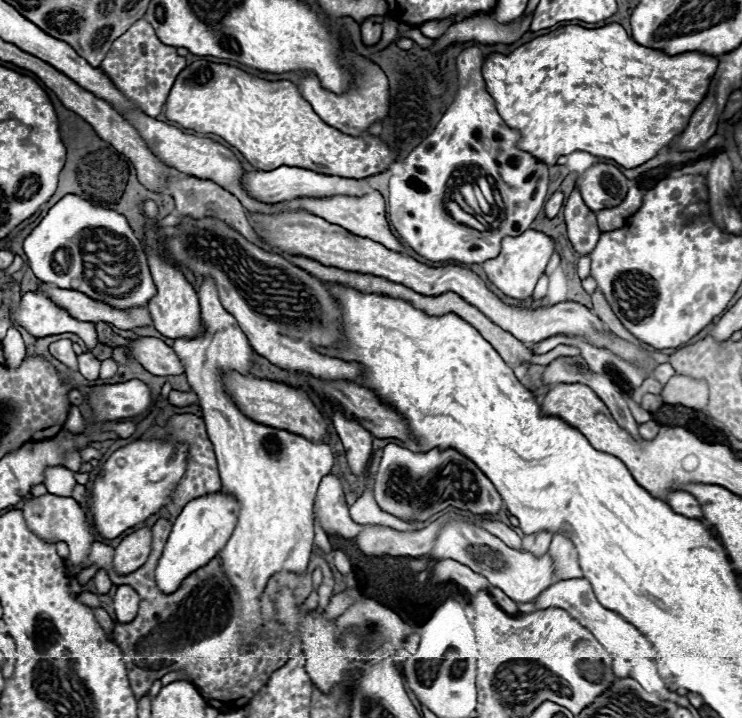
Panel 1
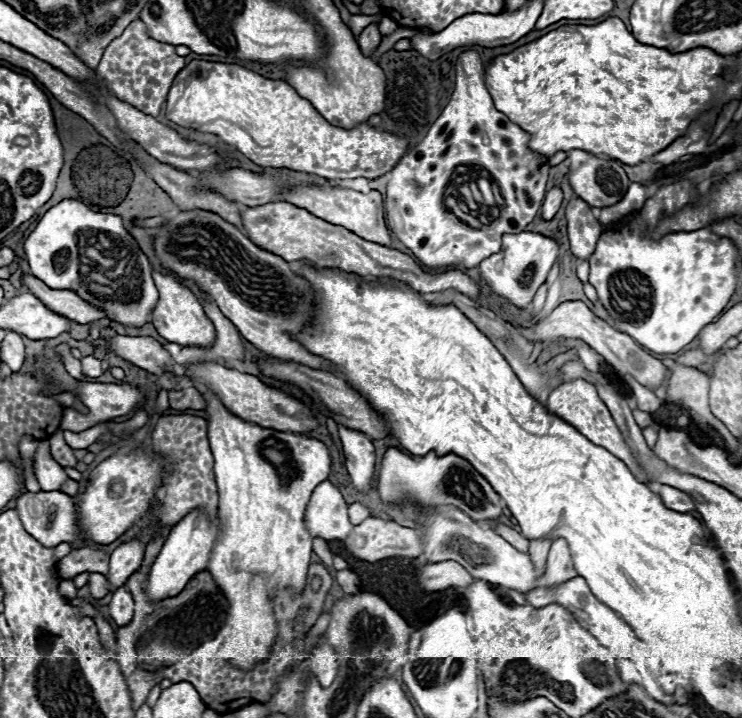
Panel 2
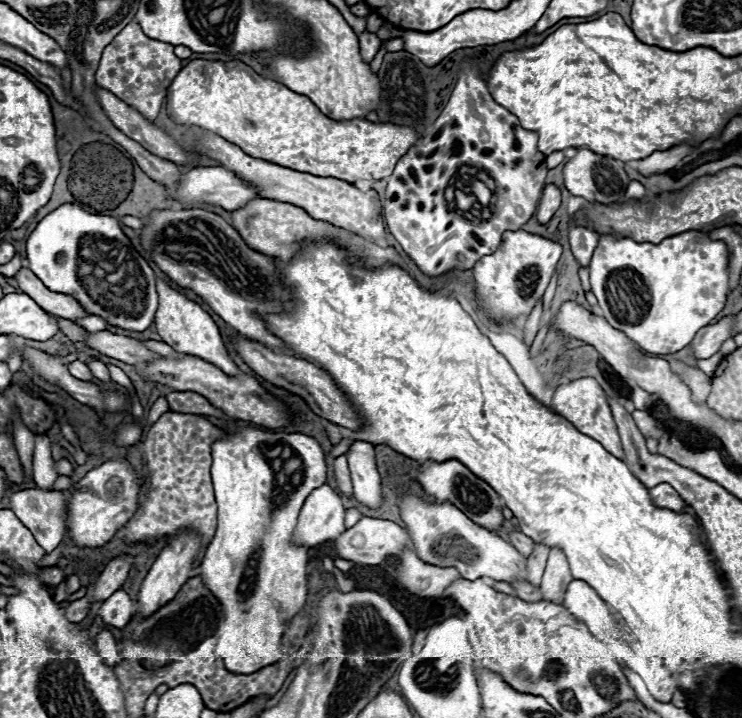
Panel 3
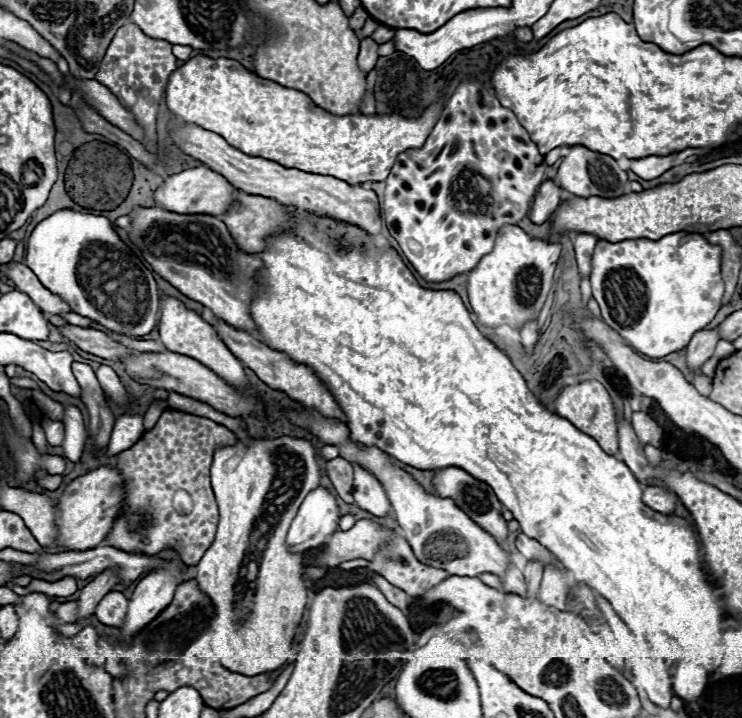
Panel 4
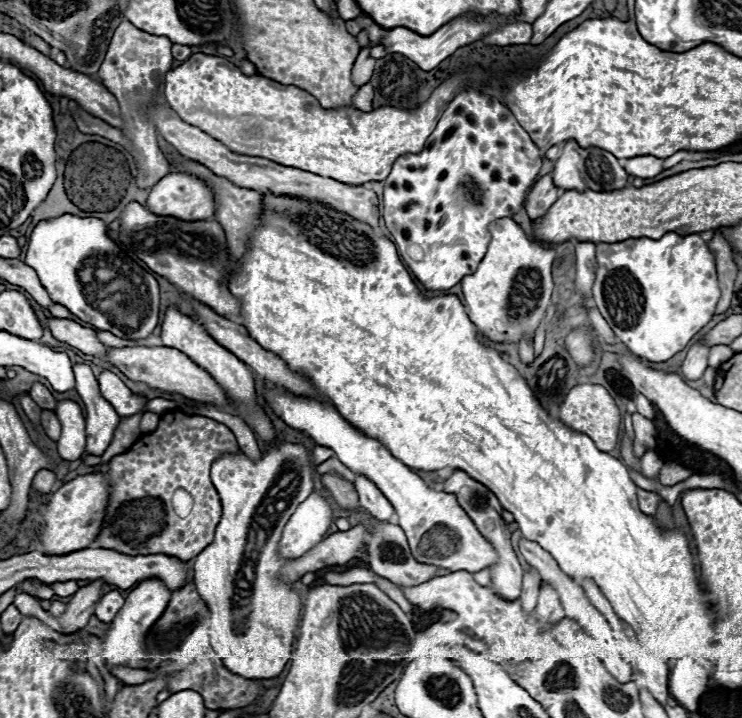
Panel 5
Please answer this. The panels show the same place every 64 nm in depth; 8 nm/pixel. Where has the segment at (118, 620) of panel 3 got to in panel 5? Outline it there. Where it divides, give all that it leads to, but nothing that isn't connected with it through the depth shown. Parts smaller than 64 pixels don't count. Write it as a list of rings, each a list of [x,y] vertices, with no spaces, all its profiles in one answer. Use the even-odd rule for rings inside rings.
[[[118,590],[106,592],[106,594],[98,600],[94,614],[96,614],[98,620],[102,620],[102,622],[110,622],[110,620],[116,616],[116,612],[122,608],[122,604],[124,604],[124,596],[122,596]]]

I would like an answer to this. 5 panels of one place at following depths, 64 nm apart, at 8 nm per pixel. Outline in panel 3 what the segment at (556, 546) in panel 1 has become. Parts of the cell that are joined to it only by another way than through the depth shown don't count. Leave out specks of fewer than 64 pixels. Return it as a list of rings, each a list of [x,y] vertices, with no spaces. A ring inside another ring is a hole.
[[[550,550],[548,566],[546,566],[546,572],[544,572],[544,578],[542,578],[542,584],[540,584],[542,598],[546,602],[562,604],[568,582],[572,582],[572,580],[574,578],[570,574],[570,568],[568,568],[564,554],[560,550]]]

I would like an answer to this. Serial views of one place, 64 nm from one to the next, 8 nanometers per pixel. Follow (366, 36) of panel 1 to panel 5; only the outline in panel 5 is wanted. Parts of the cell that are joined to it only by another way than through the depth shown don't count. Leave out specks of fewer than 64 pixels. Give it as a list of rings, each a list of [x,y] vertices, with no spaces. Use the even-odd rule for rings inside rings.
[[[364,48],[364,50],[360,50],[360,54],[358,54],[358,58],[356,58],[356,62],[354,62],[354,68],[352,68],[352,82],[354,82],[354,86],[364,86],[368,80],[370,80],[370,76],[372,76],[372,70],[374,70],[374,58],[370,58],[368,56],[368,52],[370,52],[370,48]]]

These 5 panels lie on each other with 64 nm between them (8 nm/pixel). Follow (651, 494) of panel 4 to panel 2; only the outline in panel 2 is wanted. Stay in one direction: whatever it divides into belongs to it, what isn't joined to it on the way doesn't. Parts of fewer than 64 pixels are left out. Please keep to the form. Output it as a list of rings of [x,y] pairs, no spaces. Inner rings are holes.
[[[660,484],[660,486],[656,486],[656,494],[662,498],[664,506],[666,506],[666,508],[670,508],[670,510],[684,512],[684,514],[694,512],[694,504],[692,504],[692,500],[690,500],[684,492],[680,492],[680,490],[672,488],[672,486]]]

